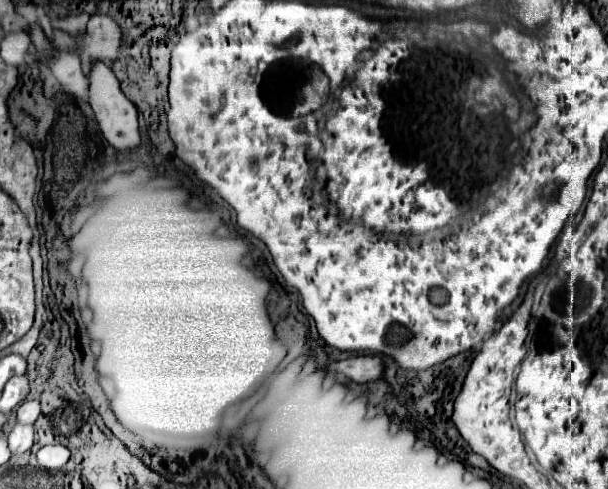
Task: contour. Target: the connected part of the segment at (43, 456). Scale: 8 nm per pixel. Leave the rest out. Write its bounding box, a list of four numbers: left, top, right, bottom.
[37,445,69,469]

